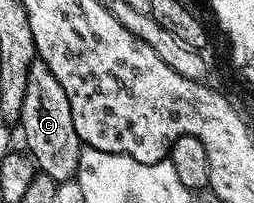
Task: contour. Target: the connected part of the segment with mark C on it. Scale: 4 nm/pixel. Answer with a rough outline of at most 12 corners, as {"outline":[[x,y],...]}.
{"outline":[[44,60],[29,68],[26,151],[42,175],[76,179],[84,145]]}

